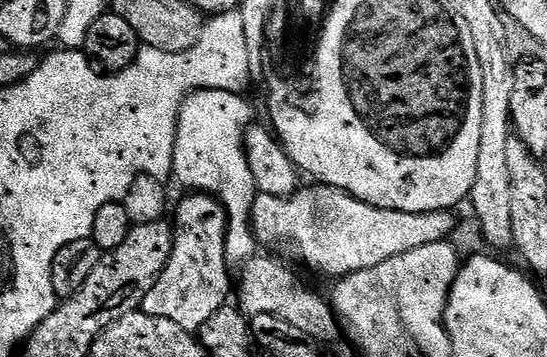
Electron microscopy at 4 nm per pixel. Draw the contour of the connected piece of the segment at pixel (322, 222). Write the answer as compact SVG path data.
M303 185L288 198L258 194L252 204L250 226L259 247L291 246L312 269L322 274L355 274L364 268L376 268L376 264L384 264L392 256L416 252L424 244L447 241L456 223L449 210L427 214L396 212L361 202L334 186L309 185Z

